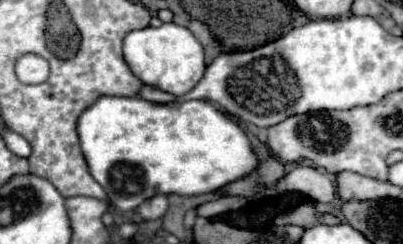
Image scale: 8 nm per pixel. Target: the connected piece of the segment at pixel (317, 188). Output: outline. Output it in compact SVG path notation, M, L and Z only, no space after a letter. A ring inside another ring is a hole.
M296 166L290 174L286 174L274 188L262 190L268 196L284 194L284 192L300 192L310 196L314 202L332 202L334 184L322 172L312 166Z

